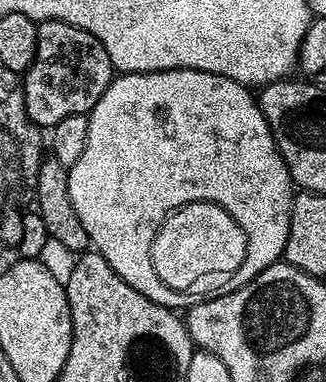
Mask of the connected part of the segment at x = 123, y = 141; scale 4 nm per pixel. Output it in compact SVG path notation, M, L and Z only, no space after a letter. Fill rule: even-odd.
M161 70L160 72L148 72L147 74L118 74L113 82L108 84L104 96L96 100L96 104L90 109L88 115L88 144L84 144L84 156L76 160L76 164L68 167L68 196L72 196L72 208L76 208L76 216L80 216L80 224L84 224L84 232L88 232L90 245L124 280L131 288L136 288L140 296L148 296L161 306L167 306L175 312L194 305L196 298L193 293L184 290L173 290L156 276L156 268L152 268L152 244L156 240L156 232L162 227L162 221L178 210L181 206L187 206L189 202L211 202L224 212L228 212L240 224L240 228L246 237L246 255L244 264L236 268L232 276L234 286L248 284L264 268L268 268L273 262L279 261L286 253L288 244L288 228L290 227L290 206L294 203L296 187L290 180L290 173L284 164L284 156L276 148L276 140L268 128L268 120L264 120L262 109L258 107L258 99L247 87L240 85L236 80L228 80L228 76L216 76L212 72L200 72L199 70Z

